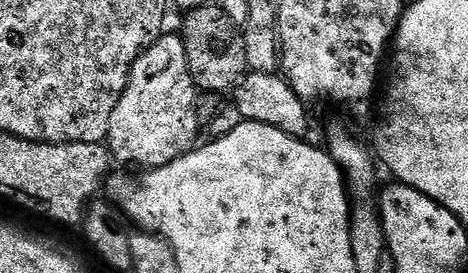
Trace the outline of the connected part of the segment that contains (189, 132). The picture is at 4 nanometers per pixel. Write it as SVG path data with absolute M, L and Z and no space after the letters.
M161 35L149 49L132 64L128 86L110 115L109 153L117 162L141 165L141 170L160 169L183 157L197 144L196 95L197 88L186 63L183 36Z

